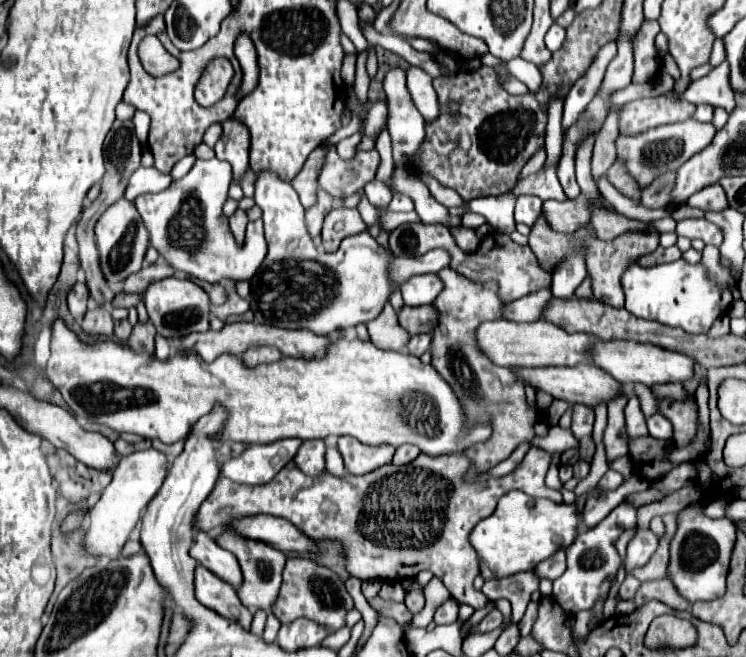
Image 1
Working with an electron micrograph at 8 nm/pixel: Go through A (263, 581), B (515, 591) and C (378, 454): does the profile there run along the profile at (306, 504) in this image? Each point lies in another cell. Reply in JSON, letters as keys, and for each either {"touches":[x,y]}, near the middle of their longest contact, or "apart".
{"A":{"touches":[221,530]},"B":{"touches":[486,595]},"C":{"touches":[370,471]}}

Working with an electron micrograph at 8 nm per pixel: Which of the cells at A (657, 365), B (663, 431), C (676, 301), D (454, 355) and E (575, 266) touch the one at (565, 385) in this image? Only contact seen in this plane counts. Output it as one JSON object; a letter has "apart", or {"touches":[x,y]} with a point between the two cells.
{"A":{"touches":[609,374]},"B":"apart","C":"apart","D":{"touches":[518,377]},"E":"apart"}

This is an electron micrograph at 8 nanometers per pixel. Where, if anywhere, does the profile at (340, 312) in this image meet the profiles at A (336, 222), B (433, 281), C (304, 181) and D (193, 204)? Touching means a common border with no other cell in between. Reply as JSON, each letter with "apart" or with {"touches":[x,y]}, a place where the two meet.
{"A":{"touches":[341,242]},"B":{"touches":[417,274]},"C":{"touches":[296,193]},"D":{"touches":[267,248]}}

